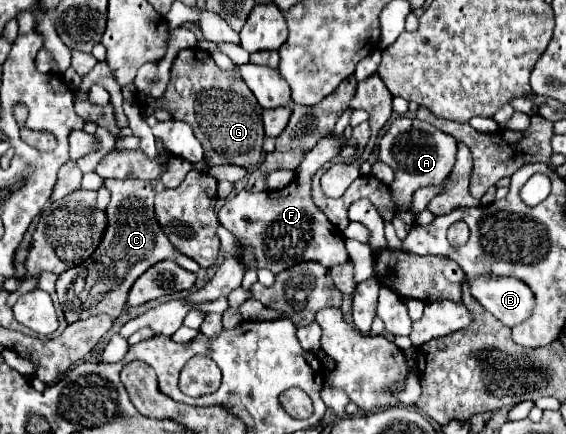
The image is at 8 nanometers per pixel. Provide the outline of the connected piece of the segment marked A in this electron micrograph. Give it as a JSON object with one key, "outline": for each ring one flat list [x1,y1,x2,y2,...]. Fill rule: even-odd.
{"outline":[[400,116,392,122,388,132,380,140,378,156,384,164,392,166,396,174,396,180,390,184,390,194,392,194,392,200,396,202,396,212,410,210,412,194,418,188,440,184,452,172,452,166,456,162,456,150,458,150,456,140,452,136,438,132,434,126,422,120]]}

